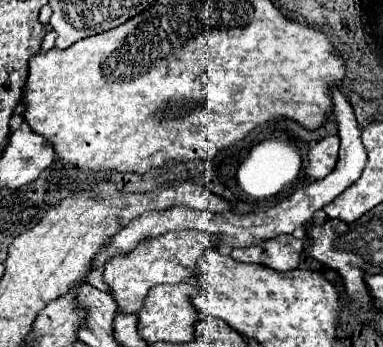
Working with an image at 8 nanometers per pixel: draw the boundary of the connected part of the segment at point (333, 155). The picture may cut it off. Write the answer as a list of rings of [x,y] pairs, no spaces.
[[[338,135],[334,137],[324,137],[318,143],[312,145],[310,153],[308,153],[308,165],[306,165],[306,175],[314,177],[314,179],[322,179],[326,177],[338,159],[338,147],[340,147],[340,139]]]

